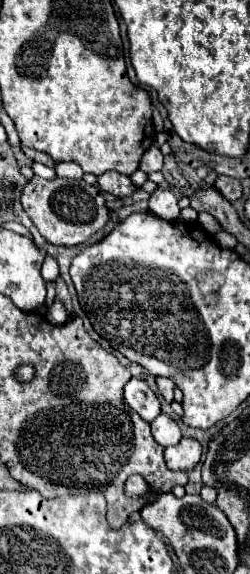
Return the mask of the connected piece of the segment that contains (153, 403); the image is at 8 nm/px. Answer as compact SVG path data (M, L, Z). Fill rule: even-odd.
M131 378L127 382L127 386L125 386L125 400L147 422L151 422L161 412L159 398L155 396L155 392L141 378Z

